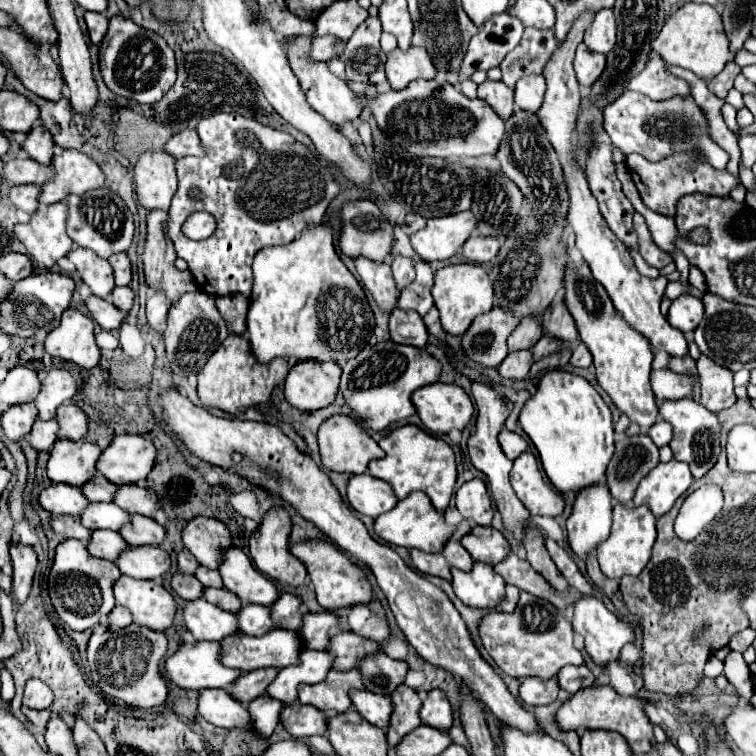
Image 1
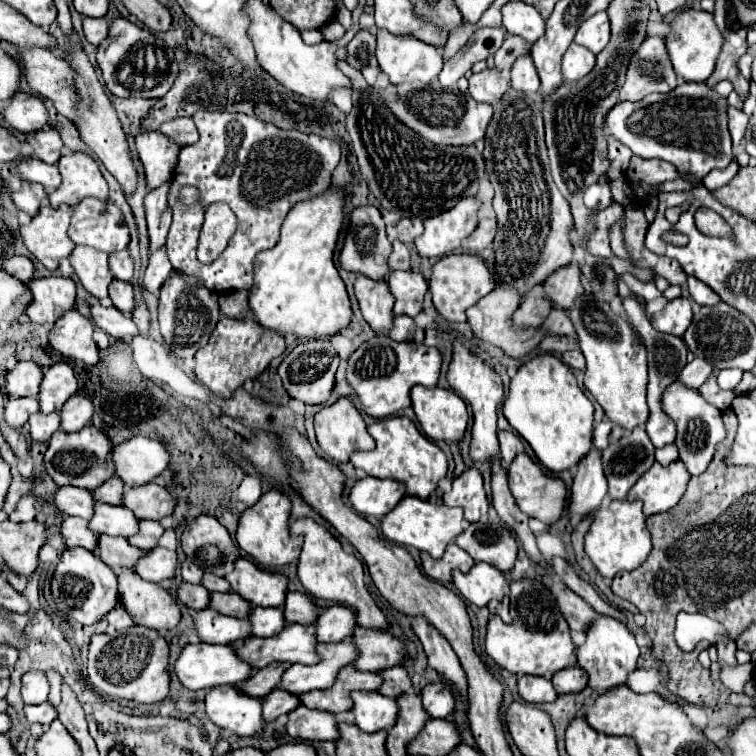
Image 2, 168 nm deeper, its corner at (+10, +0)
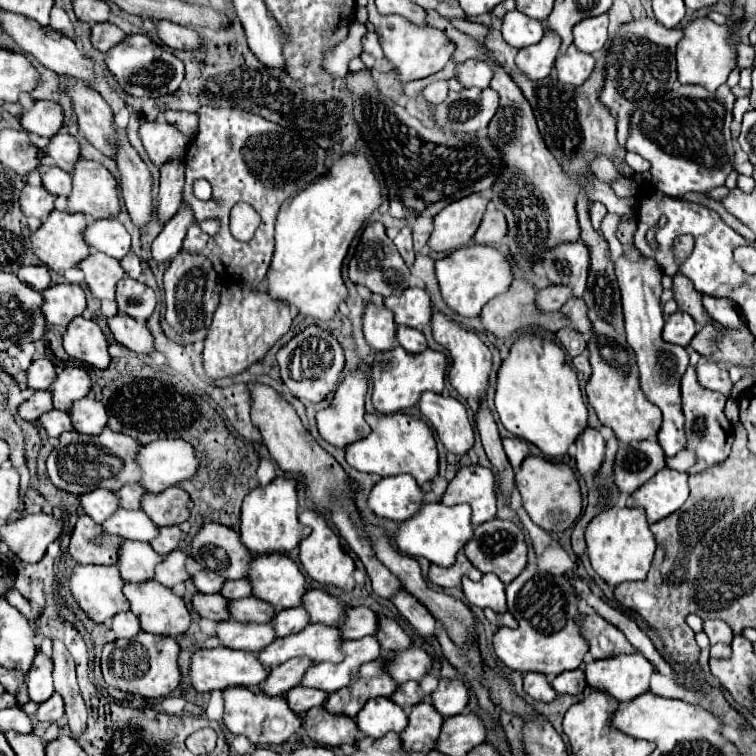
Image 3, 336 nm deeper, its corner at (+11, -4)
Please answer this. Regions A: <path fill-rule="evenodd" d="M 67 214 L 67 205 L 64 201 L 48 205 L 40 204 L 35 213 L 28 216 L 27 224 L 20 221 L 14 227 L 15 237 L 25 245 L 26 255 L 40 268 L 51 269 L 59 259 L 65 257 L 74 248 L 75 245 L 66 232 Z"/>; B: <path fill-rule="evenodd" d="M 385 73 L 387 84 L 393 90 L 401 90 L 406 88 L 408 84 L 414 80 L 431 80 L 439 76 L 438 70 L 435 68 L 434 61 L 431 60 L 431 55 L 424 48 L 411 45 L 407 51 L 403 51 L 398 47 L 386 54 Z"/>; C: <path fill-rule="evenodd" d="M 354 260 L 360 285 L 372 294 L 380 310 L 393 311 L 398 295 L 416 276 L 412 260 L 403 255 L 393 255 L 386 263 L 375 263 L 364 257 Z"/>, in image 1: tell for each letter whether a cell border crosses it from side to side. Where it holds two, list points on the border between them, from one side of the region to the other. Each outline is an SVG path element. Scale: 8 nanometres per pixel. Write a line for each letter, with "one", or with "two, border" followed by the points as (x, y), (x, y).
A: one
B: one
C: two, border (390, 262), (389, 267), (394, 279), (395, 288), (399, 293)

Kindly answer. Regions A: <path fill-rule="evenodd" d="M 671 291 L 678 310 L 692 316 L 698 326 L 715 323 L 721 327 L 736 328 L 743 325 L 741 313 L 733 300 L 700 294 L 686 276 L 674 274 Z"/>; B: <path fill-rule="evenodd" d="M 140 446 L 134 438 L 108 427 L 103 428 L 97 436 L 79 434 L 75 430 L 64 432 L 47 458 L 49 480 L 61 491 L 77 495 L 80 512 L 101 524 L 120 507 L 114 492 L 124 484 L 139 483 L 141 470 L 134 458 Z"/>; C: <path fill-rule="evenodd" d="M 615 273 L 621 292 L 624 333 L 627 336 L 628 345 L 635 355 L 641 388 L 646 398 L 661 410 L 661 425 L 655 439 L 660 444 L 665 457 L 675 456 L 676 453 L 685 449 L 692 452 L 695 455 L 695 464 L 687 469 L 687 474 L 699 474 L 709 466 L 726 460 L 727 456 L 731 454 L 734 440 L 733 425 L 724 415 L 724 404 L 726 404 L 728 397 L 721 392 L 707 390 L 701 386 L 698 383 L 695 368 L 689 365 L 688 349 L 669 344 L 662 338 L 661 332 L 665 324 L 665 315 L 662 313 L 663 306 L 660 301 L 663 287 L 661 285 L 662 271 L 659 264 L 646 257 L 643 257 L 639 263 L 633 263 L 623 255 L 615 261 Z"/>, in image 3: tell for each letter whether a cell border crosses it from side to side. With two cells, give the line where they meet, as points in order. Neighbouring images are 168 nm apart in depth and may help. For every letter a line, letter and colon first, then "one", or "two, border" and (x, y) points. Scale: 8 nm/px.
A: two, border (703, 295), (701, 303), (713, 322)
B: two, border (113, 492), (96, 487), (93, 490), (77, 495)
C: two, border (688, 364), (679, 383), (680, 407), (684, 418), (685, 448)

